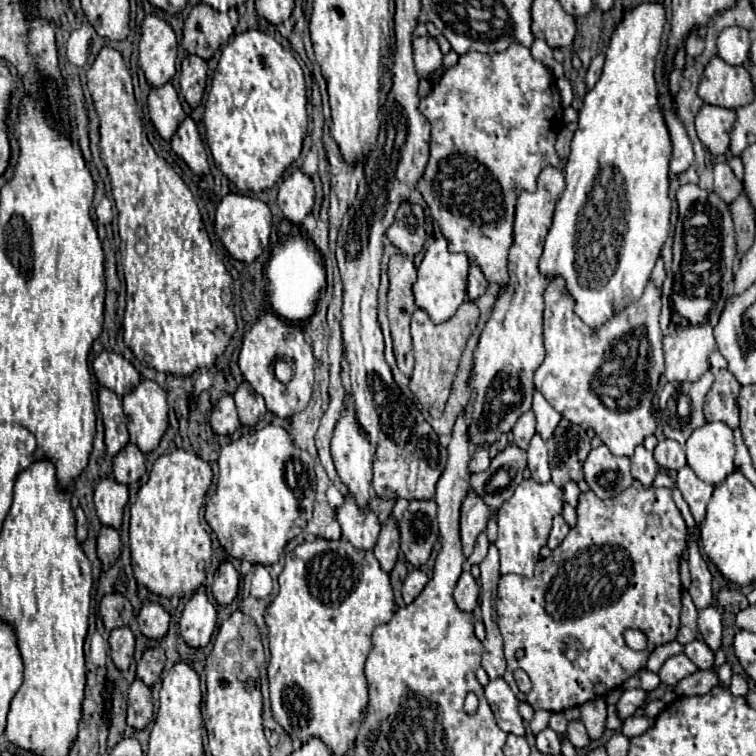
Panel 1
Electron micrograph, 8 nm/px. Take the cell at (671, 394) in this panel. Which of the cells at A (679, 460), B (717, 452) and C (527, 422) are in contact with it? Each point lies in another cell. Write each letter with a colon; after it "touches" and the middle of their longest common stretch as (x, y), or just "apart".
A: touches (676, 441)
B: touches (694, 432)
C: apart

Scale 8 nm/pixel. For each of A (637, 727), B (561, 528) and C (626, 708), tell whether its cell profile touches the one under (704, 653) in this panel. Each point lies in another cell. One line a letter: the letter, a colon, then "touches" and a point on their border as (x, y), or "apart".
A: apart
B: apart
C: apart

